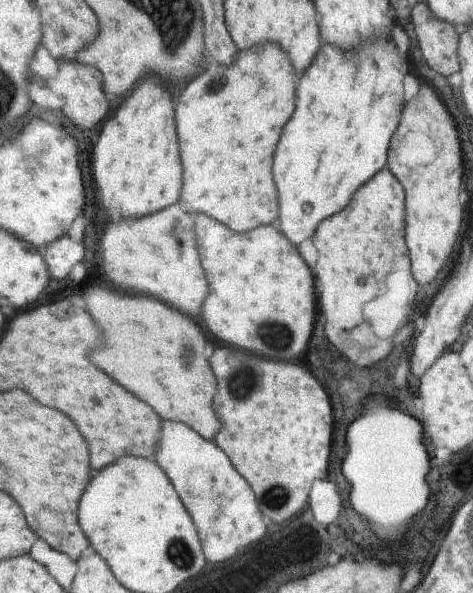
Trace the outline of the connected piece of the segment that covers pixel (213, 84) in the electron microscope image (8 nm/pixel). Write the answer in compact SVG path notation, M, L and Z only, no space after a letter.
M268 41L265 42L264 45L254 45L252 49L238 51L233 65L213 64L211 69L204 71L202 74L198 74L192 82L190 81L189 84L184 86L184 90L182 90L180 98L178 98L178 104L176 104L175 110L175 125L183 166L183 187L180 195L180 206L182 206L182 202L184 202L186 206L190 204L192 208L186 208L186 206L184 206L184 208L191 214L204 212L204 214L207 214L211 219L217 220L239 233L247 233L257 226L262 224L274 224L274 222L278 220L279 196L276 184L274 184L274 180L272 180L272 154L274 154L274 148L276 148L276 144L278 144L278 138L280 138L280 134L282 134L284 125L294 114L297 79L298 74L295 72L294 65L291 64L288 53L284 49L281 49L280 45Z

